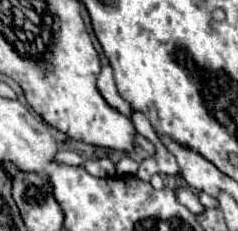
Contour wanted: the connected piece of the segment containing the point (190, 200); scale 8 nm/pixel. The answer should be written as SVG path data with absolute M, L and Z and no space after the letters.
M178 187L178 189L176 189L176 199L178 199L182 205L186 205L194 215L198 215L198 213L204 211L202 203L198 201L198 197L196 197L190 189L186 189L186 187Z

